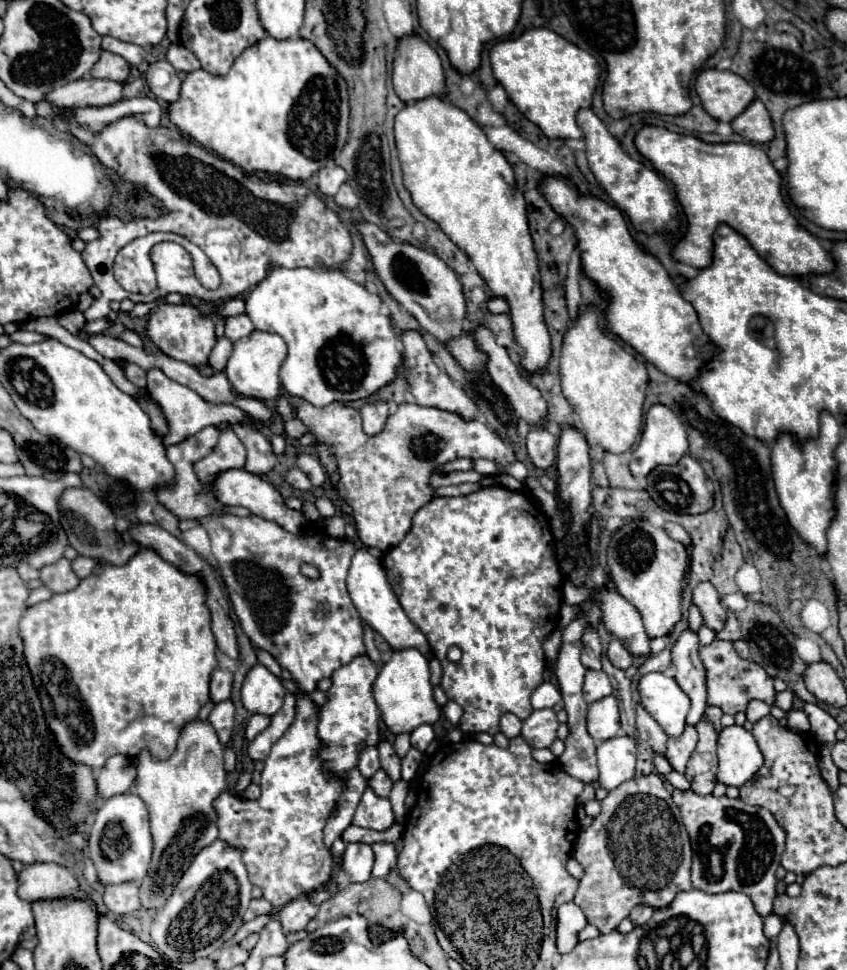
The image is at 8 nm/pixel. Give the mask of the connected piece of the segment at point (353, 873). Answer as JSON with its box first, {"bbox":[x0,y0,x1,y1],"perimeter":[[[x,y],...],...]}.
{"bbox":[341,844,375,882],"perimeter":[[[347,844],[341,868],[351,878],[351,882],[367,882],[371,878],[373,860],[375,856],[369,844]]]}

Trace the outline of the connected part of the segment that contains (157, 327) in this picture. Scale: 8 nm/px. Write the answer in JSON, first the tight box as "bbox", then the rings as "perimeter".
{"bbox":[147,304,217,366],"perimeter":[[[171,304],[159,306],[157,310],[151,312],[151,318],[147,324],[147,334],[161,352],[165,352],[167,356],[171,356],[175,360],[183,360],[191,366],[207,364],[209,352],[213,350],[213,346],[217,342],[213,320],[207,316],[201,316],[199,310],[195,310],[191,306],[171,306]]]}

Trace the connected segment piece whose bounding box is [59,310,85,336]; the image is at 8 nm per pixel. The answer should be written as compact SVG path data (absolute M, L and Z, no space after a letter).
M73 310L73 312L61 314L61 316L59 316L59 324L61 324L63 328L67 328L71 334L79 336L79 326L83 326L85 320L79 318L79 310Z

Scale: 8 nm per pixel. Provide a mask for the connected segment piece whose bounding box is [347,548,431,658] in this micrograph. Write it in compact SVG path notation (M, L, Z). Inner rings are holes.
M361 548L355 552L353 560L351 560L351 566L349 566L349 576L347 576L347 590L349 590L349 596L359 612L359 616L373 628L377 630L385 640L387 644L393 648L393 650L403 650L403 648L419 648L419 652L423 652L425 658L431 656L431 650L429 650L429 644L427 644L427 638L425 634L405 616L401 604L397 602L389 582L387 582L387 576L385 576L385 570L383 570L383 564L381 560L377 560L375 556L371 556L367 552L367 548Z

